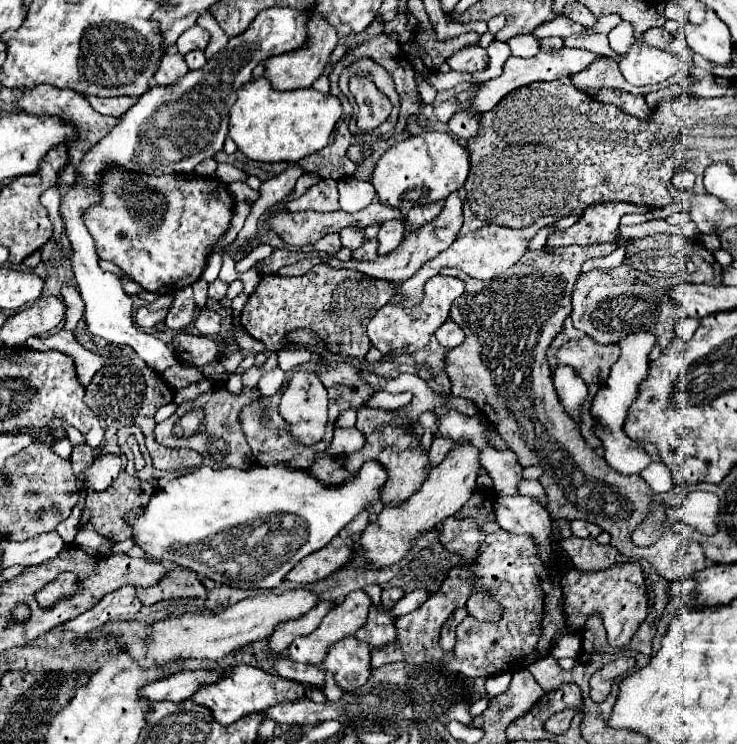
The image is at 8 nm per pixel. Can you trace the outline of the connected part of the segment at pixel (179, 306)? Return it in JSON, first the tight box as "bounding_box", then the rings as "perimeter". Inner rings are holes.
{"bounding_box":[165,289,197,331],"perimeter":[[[179,289],[165,323],[173,331],[185,331],[193,323],[195,311],[197,311],[197,307],[195,307],[193,297],[189,295],[189,289]]]}

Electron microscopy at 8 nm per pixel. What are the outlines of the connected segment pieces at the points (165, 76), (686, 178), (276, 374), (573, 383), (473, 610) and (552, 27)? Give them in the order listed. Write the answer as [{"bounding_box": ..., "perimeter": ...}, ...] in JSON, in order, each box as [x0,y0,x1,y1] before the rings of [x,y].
[{"bounding_box":[155,51,187,87],"perimeter":[[[169,51],[163,59],[161,59],[161,65],[159,65],[159,73],[155,73],[155,81],[163,87],[167,85],[173,85],[175,81],[179,81],[181,77],[187,75],[187,65],[183,61],[183,55],[177,53],[177,51]]]},{"bounding_box":[675,167,695,191],"perimeter":[[[683,167],[683,169],[679,169],[679,171],[675,173],[675,187],[677,187],[677,189],[681,189],[681,191],[691,191],[691,189],[693,189],[693,183],[695,183],[695,175],[693,175],[687,167]]]},{"bounding_box":[258,369,285,397],"perimeter":[[[281,369],[272,370],[260,379],[258,387],[265,397],[271,397],[283,387],[283,383],[285,383],[285,373]]]},{"bounding_box":[553,367,587,425],"perimeter":[[[555,367],[553,385],[559,395],[565,413],[579,425],[581,423],[581,407],[587,399],[587,385],[571,367]]]},{"bounding_box":[467,593,501,621],"perimeter":[[[485,593],[471,595],[471,599],[467,601],[467,611],[479,621],[497,621],[501,615],[499,605],[495,601],[491,601],[489,595],[485,595]]]},{"bounding_box":[533,15,585,39],"perimeter":[[[562,15],[553,21],[545,23],[539,26],[534,32],[533,36],[537,39],[542,39],[546,37],[558,36],[561,38],[566,38],[572,34],[580,33],[585,29],[579,23],[576,23],[569,19],[568,17]]]}]

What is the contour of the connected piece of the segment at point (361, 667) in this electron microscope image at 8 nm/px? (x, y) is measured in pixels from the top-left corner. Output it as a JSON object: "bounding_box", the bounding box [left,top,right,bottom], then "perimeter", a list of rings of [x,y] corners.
{"bounding_box":[321,637,371,691],"perimeter":[[[345,637],[333,643],[321,661],[321,669],[331,671],[335,681],[345,691],[355,691],[371,673],[369,645],[357,637]]]}

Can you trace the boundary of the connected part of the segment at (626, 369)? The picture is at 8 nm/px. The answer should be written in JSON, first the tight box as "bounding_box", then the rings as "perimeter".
{"bounding_box":[591,331,657,475],"perimeter":[[[639,331],[639,333],[631,333],[627,335],[625,339],[621,339],[617,345],[619,345],[619,359],[617,363],[611,367],[611,373],[609,373],[609,379],[607,383],[599,389],[593,405],[591,405],[591,413],[593,417],[597,419],[597,437],[603,441],[603,447],[605,447],[605,461],[619,473],[623,475],[635,475],[635,473],[641,473],[653,459],[651,455],[641,447],[641,445],[635,445],[635,441],[631,441],[625,431],[623,431],[623,422],[625,421],[627,411],[639,391],[639,383],[643,383],[649,375],[649,353],[651,349],[655,347],[657,343],[657,337],[655,333],[651,331]]]}

